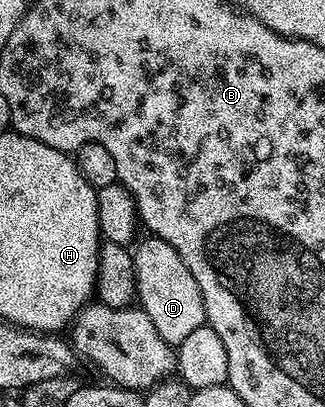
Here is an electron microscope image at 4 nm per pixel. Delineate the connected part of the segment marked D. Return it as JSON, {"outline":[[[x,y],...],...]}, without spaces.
{"outline":[[[145,236],[140,246],[135,246],[132,253],[134,263],[134,279],[136,280],[136,301],[139,308],[150,315],[150,323],[154,323],[158,335],[167,345],[180,345],[182,339],[187,339],[197,327],[206,324],[204,315],[204,300],[198,287],[198,279],[190,275],[190,267],[182,263],[182,255],[166,243],[166,239]]]}

